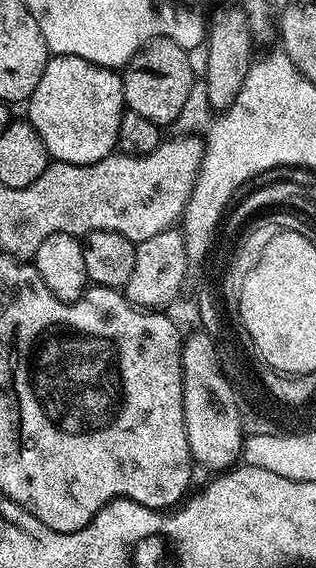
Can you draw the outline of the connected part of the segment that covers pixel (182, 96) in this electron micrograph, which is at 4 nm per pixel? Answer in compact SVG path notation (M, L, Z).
M154 39L146 44L143 51L136 55L122 71L125 108L134 113L142 113L142 117L150 117L150 121L161 125L175 124L182 113L182 107L186 105L186 99L190 97L190 89L194 82L192 63L188 60L188 55L189 52L179 47L172 39Z

